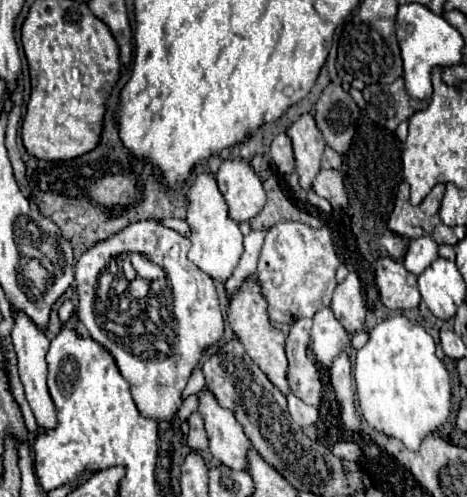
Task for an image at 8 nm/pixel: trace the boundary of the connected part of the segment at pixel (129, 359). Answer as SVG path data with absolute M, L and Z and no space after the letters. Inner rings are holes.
M142 220L88 248L80 256L74 272L80 322L90 336L114 356L120 374L132 384L132 398L140 414L156 422L174 422L182 404L182 390L192 370L202 354L224 336L224 318L214 282L188 260L188 250L188 238L164 228L156 220ZM130 252L138 252L166 270L166 280L172 290L170 310L150 308L148 280L140 276L132 282L126 280L122 262Z

